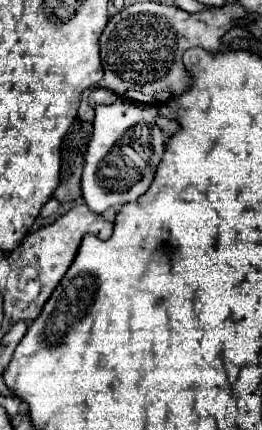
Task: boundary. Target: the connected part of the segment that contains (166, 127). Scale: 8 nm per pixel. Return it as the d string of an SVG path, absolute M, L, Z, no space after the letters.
M163 116L157 118L156 124L168 136L172 136L179 130L179 124L176 121Z

